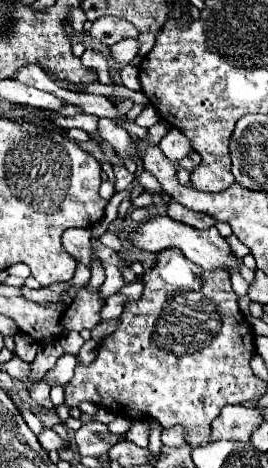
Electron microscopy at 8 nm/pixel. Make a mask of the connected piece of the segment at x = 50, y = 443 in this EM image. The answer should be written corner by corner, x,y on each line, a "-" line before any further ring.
43,430
43,434
39,434
39,442
43,444
43,448
47,450
47,452
51,452
51,450
61,450
63,446
65,446
65,440
57,434
57,432
53,432
53,430

